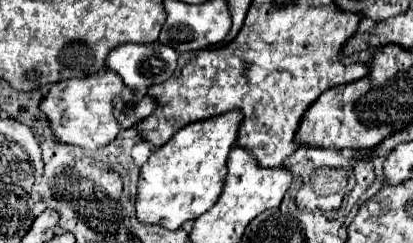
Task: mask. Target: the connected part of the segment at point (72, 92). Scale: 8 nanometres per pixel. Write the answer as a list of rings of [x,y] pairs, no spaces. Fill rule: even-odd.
[[[108,71],[88,75],[80,81],[60,81],[60,85],[50,87],[48,95],[40,103],[40,111],[46,115],[46,119],[52,127],[54,141],[64,143],[64,145],[76,145],[82,149],[92,149],[92,151],[114,141],[120,131],[140,123],[144,117],[148,117],[148,113],[152,113],[152,109],[154,109],[152,97],[148,97],[144,93],[136,93],[132,89],[124,89],[124,83],[120,81],[120,77],[116,77],[114,73],[108,73]]]

